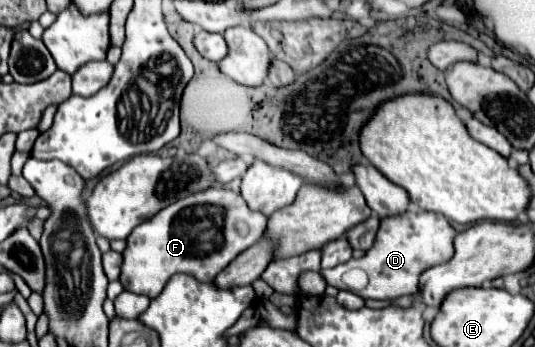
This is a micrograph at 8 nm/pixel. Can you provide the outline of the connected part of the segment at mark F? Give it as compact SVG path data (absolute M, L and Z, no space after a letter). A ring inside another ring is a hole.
M207 188L159 210L155 218L139 224L127 236L119 282L133 294L157 298L173 274L191 274L199 282L211 282L237 254L259 242L267 228L267 216L247 208L241 194L225 188Z

